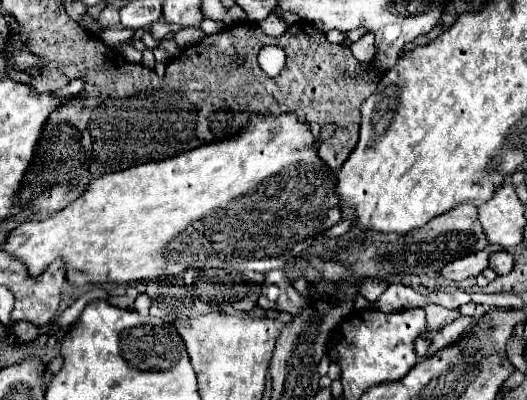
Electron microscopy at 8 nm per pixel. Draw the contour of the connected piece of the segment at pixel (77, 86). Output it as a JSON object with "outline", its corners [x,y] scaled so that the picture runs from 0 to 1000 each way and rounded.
{"outline":[[[142,198],[142,203],[127,208],[120,223],[104,228],[104,238],[123,243],[123,238],[146,238],[146,233],[154,233],[154,228],[157,228],[157,198]]]}

